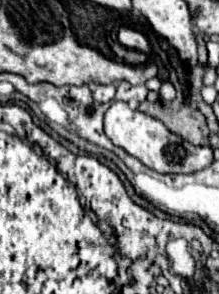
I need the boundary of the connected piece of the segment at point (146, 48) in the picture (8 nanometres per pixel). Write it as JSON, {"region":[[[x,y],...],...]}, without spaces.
{"region":[[[119,28],[117,40],[125,48],[133,48],[133,50],[139,50],[139,52],[145,52],[145,54],[149,55],[153,54],[149,40],[141,32],[137,32],[133,28]]]}

